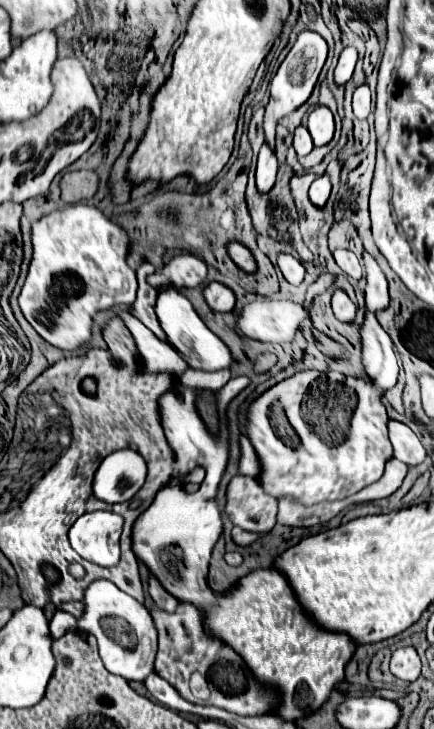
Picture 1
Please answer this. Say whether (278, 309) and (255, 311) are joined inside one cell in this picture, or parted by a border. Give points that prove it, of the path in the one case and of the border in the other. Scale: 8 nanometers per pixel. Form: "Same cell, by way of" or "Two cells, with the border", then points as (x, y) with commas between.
Same cell, by way of (267, 314)

